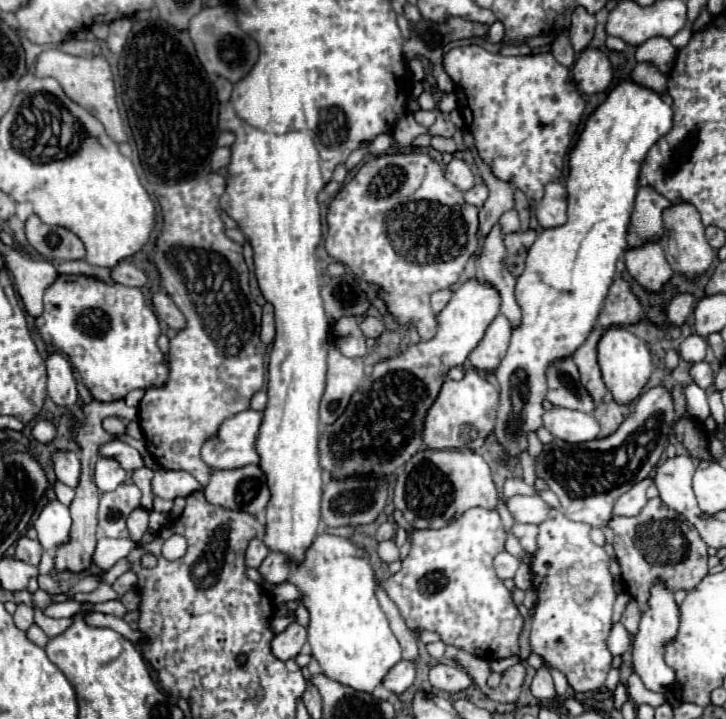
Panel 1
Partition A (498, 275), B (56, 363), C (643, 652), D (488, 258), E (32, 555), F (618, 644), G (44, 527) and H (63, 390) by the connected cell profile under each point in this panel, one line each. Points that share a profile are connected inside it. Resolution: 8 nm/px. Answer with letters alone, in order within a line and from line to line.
A D
B H
C
E
F
G

